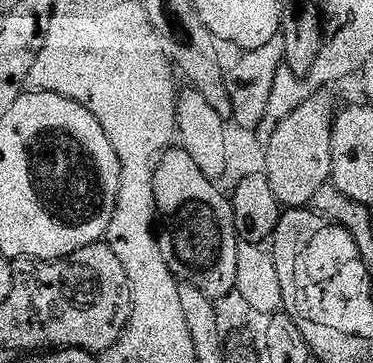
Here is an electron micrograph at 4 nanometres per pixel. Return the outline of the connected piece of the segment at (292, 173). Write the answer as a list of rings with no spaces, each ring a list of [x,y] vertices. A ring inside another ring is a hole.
[[[327,92],[314,93],[296,111],[290,113],[280,123],[280,127],[274,132],[274,136],[267,147],[264,148],[264,174],[270,183],[275,198],[283,208],[305,208],[321,190],[322,186],[329,184],[333,167],[333,123],[335,121],[336,106],[333,99],[326,95]]]

